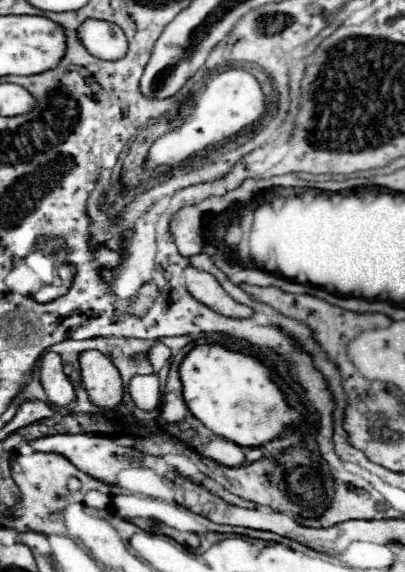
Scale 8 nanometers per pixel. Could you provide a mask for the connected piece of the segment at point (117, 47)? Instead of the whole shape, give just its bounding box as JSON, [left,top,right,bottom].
[76,19,128,61]

